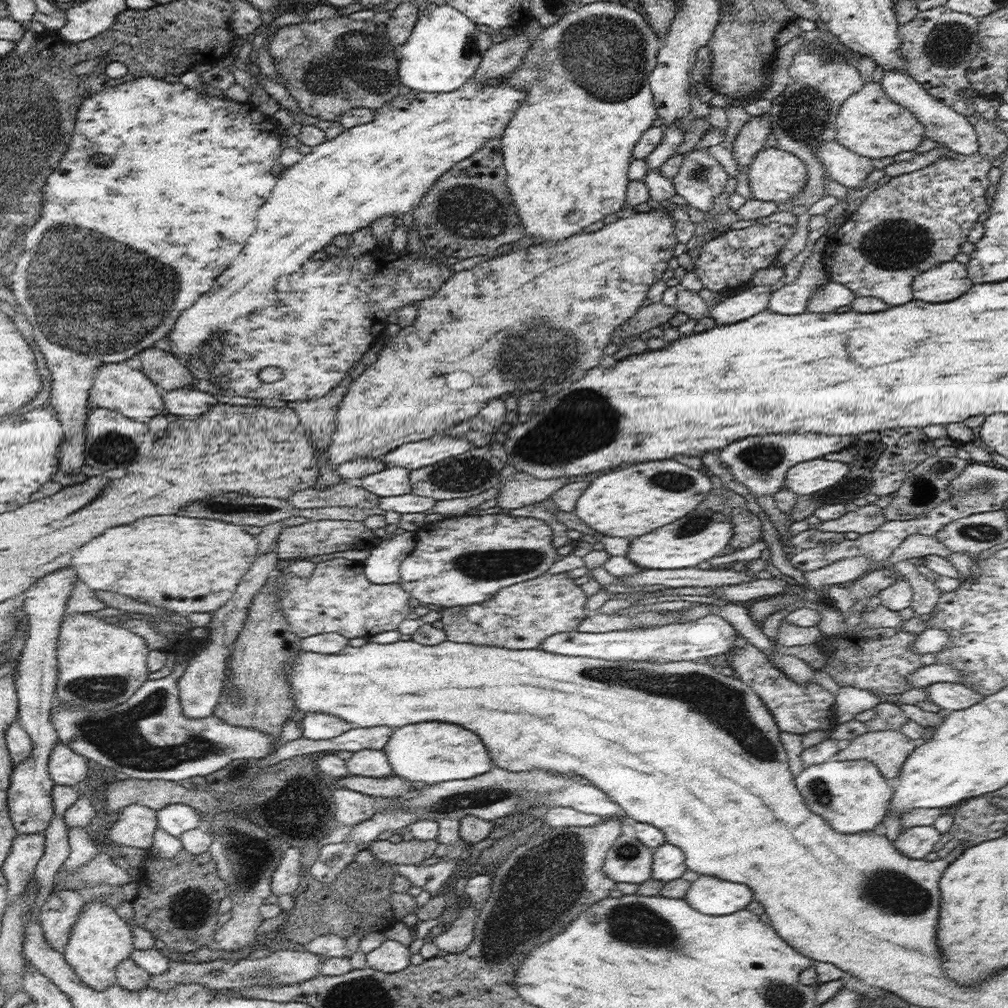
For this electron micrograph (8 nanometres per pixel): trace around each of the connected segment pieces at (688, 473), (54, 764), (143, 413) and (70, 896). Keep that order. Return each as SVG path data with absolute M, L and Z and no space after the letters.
M676 460L630 464L622 470L612 470L598 476L578 498L574 513L603 536L633 538L690 514L711 489L712 483L704 471L686 468Z
M58 741L50 753L48 772L55 783L73 787L89 776L88 761L70 745Z
M106 363L93 374L94 384L90 388L89 403L97 408L106 408L134 421L148 423L154 416L165 414L164 393L141 371L134 370L127 363Z
M56 891L40 907L39 917L44 939L54 950L64 952L72 926L87 901L87 895L76 891Z

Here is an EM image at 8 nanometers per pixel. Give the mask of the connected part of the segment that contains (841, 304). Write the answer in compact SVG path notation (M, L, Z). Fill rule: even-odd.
M829 281L828 284L821 284L819 289L808 301L807 310L815 313L839 312L848 309L855 299L855 294L839 282Z

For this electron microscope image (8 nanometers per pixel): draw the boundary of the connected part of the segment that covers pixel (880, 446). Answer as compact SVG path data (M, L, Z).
M866 432L862 436L856 438L856 442L848 448L844 448L839 452L832 452L826 454L823 458L830 461L838 461L840 463L847 464L849 466L849 471L844 478L841 478L836 484L831 487L819 490L813 495L800 494L797 496L796 504L792 509L792 513L788 515L788 522L790 524L804 520L812 515L814 515L815 510L825 504L849 504L854 503L859 507L868 505L869 502L865 499L865 496L871 493L871 488L873 485L873 480L871 477L872 468L876 465L876 461L882 455L884 451L885 444L881 441L881 436L878 432Z

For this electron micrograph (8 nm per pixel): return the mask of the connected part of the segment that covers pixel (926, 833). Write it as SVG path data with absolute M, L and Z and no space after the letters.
M934 825L915 826L900 833L894 845L903 855L920 860L932 852L934 844L940 840L940 835Z

